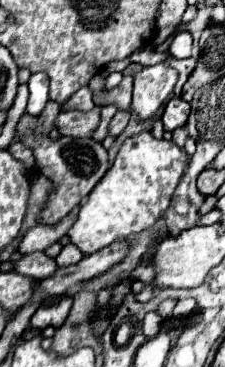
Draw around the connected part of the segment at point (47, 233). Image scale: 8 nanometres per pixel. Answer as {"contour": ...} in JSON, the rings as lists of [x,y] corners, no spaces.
{"contour":[[[76,205],[62,221],[58,221],[54,225],[36,225],[36,227],[28,229],[26,235],[22,237],[22,243],[20,243],[18,251],[24,253],[24,255],[28,255],[28,253],[34,253],[34,251],[44,251],[50,245],[54,245],[56,241],[60,241],[68,233],[68,229],[72,227],[72,223],[76,221],[78,207],[80,205]]]}

